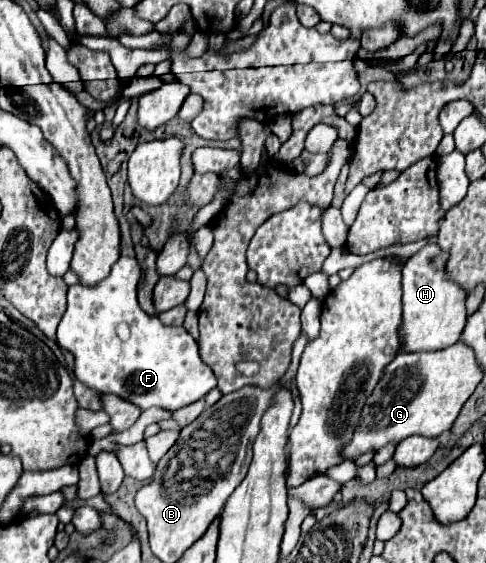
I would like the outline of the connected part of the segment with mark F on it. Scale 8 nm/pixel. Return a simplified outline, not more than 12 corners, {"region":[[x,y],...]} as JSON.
{"region":[[120,257],[68,287],[56,339],[86,387],[176,411],[216,387],[184,327]]}

